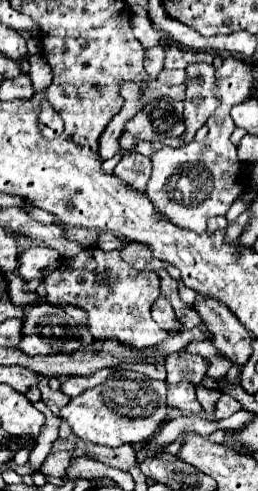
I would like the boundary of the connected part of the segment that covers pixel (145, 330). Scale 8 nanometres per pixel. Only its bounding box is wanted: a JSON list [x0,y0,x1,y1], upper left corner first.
[44,247,176,347]

